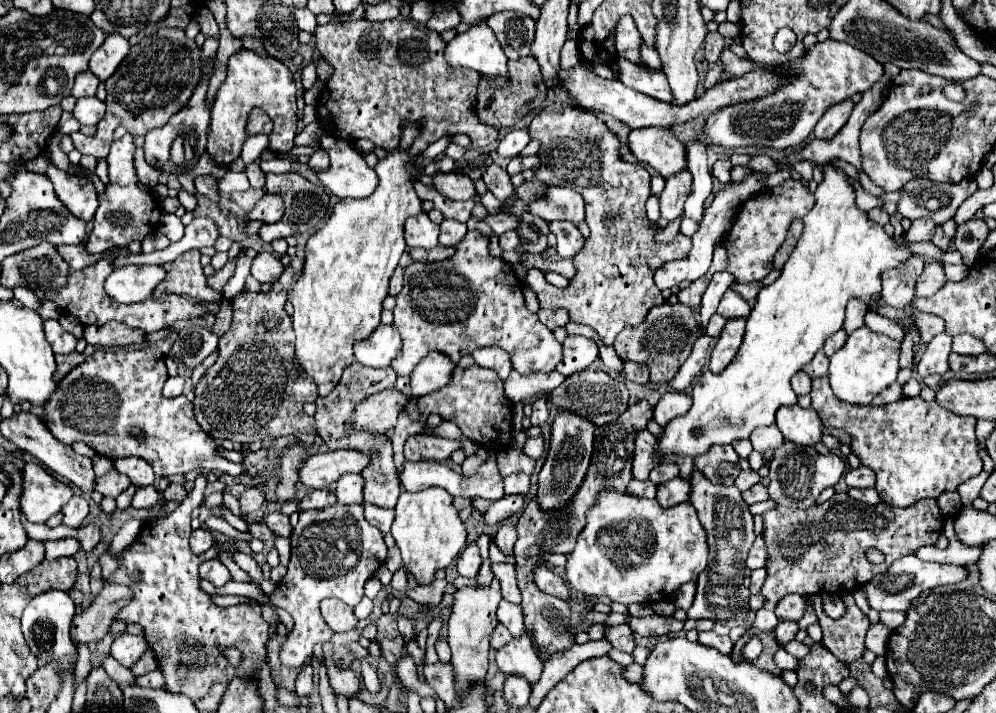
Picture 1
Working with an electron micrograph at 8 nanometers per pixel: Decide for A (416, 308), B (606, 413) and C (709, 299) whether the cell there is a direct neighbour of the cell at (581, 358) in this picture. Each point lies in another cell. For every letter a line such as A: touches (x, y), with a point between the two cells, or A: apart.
A: touches (561, 356)
B: touches (576, 372)
C: apart

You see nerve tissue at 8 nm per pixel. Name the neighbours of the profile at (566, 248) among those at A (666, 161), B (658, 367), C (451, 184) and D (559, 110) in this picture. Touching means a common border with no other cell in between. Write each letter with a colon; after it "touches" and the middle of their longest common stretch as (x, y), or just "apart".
A: apart
B: apart
C: apart
D: touches (580, 250)

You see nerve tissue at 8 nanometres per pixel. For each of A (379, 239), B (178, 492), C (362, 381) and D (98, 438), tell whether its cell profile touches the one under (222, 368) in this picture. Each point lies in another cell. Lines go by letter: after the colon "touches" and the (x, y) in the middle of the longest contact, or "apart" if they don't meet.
A: touches (298, 364)
B: apart
C: touches (315, 428)
D: touches (200, 425)

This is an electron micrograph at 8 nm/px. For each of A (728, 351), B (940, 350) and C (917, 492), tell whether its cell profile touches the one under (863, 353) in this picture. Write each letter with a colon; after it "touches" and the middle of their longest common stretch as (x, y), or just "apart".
A: apart
B: apart
C: touches (843, 399)

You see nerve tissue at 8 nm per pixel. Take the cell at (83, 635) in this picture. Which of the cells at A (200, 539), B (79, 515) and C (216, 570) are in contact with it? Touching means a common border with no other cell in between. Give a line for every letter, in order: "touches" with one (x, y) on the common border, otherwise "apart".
A: apart
B: apart
C: apart

